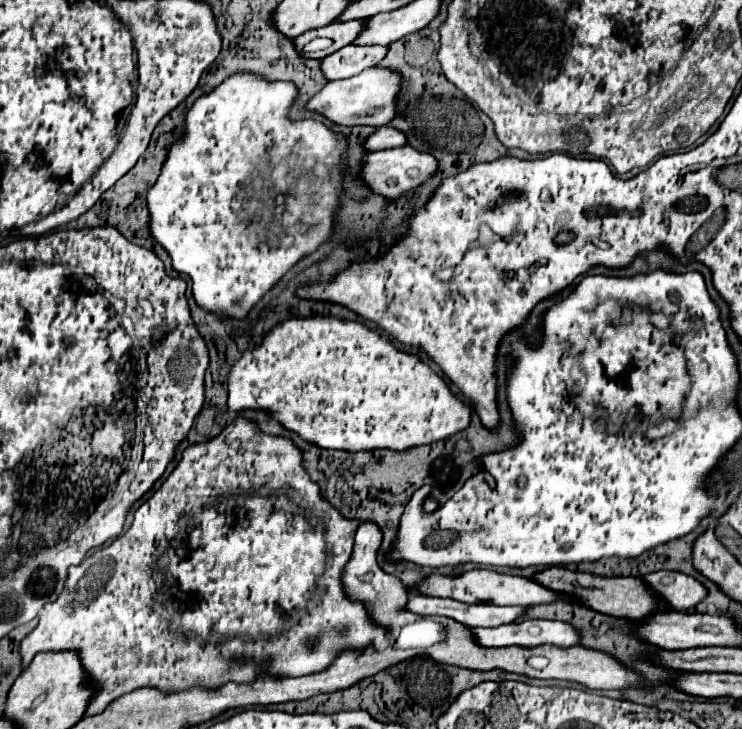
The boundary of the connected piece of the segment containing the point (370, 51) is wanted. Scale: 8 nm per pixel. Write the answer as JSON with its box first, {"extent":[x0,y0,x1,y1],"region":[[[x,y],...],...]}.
{"extent":[322,45,388,81],"region":[[[346,45],[344,49],[322,59],[324,75],[330,81],[354,77],[364,69],[378,65],[386,57],[388,49],[388,45]]]}

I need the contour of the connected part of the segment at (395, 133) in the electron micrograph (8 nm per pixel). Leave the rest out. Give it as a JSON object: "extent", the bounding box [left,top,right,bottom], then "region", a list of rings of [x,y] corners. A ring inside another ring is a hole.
{"extent":[366,127,408,151],"region":[[[380,127],[376,129],[374,135],[368,137],[366,149],[368,151],[380,151],[380,149],[394,149],[394,147],[404,147],[408,143],[406,135],[394,127]]]}

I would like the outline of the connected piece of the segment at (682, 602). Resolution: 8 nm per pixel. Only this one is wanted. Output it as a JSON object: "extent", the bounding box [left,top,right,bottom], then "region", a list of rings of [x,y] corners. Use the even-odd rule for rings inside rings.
{"extent":[644,571,708,611],"region":[[[656,571],[646,575],[644,581],[660,597],[666,599],[670,609],[676,609],[676,611],[686,611],[698,605],[708,595],[708,589],[698,579],[680,571]]]}

